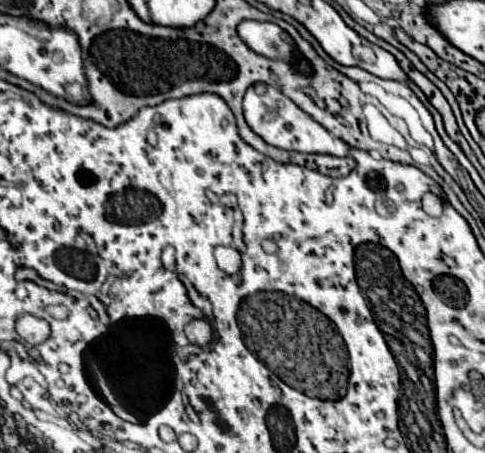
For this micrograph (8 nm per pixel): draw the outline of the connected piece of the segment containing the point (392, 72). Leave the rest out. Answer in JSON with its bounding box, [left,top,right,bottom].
[361,43,405,81]

